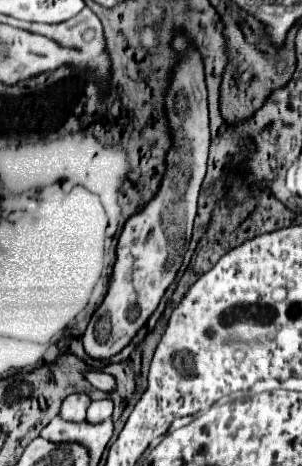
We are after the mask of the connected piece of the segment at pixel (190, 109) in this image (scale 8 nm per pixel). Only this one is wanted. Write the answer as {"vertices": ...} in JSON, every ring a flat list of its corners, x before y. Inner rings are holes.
{"vertices":[[182,35,174,39,174,49,184,57,174,69,174,81,166,95,166,115,170,117,170,131,174,135,174,143,166,155,168,169,158,195,144,207,144,211,130,217,122,229,110,289,104,297,104,303,92,315,82,339,84,349,92,359,110,359,136,337,136,333,156,311,166,289,176,279,182,257,188,251,192,223,196,217,198,191,206,175,210,129,202,59,182,39]]}

